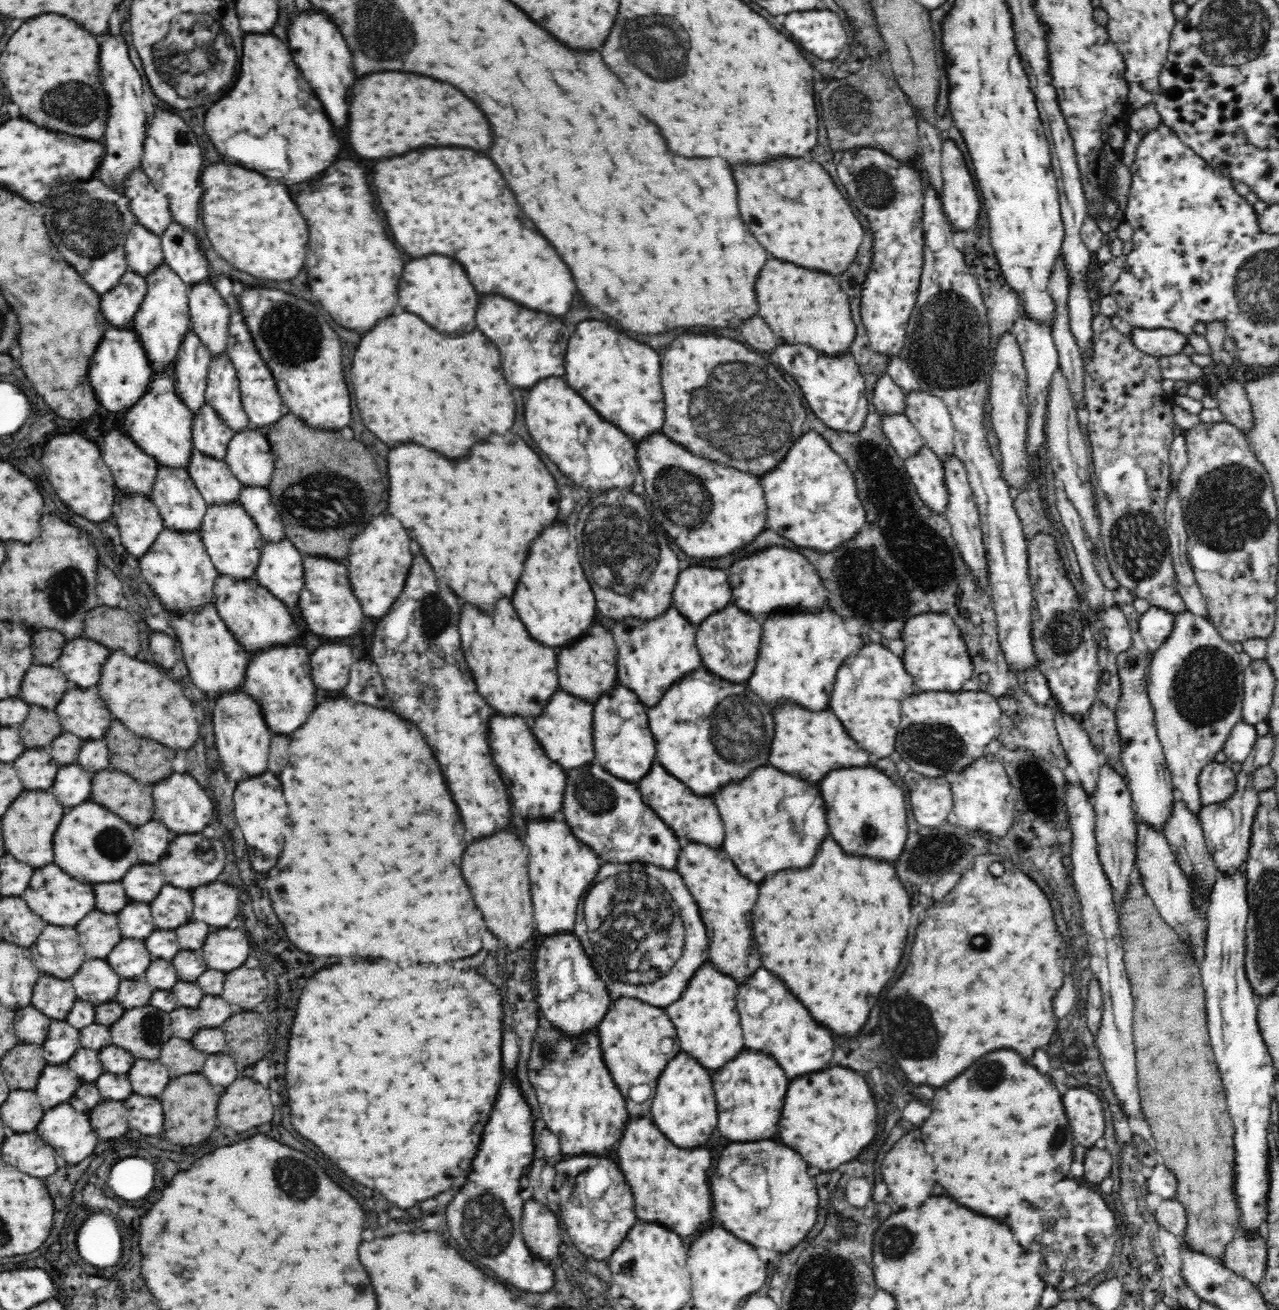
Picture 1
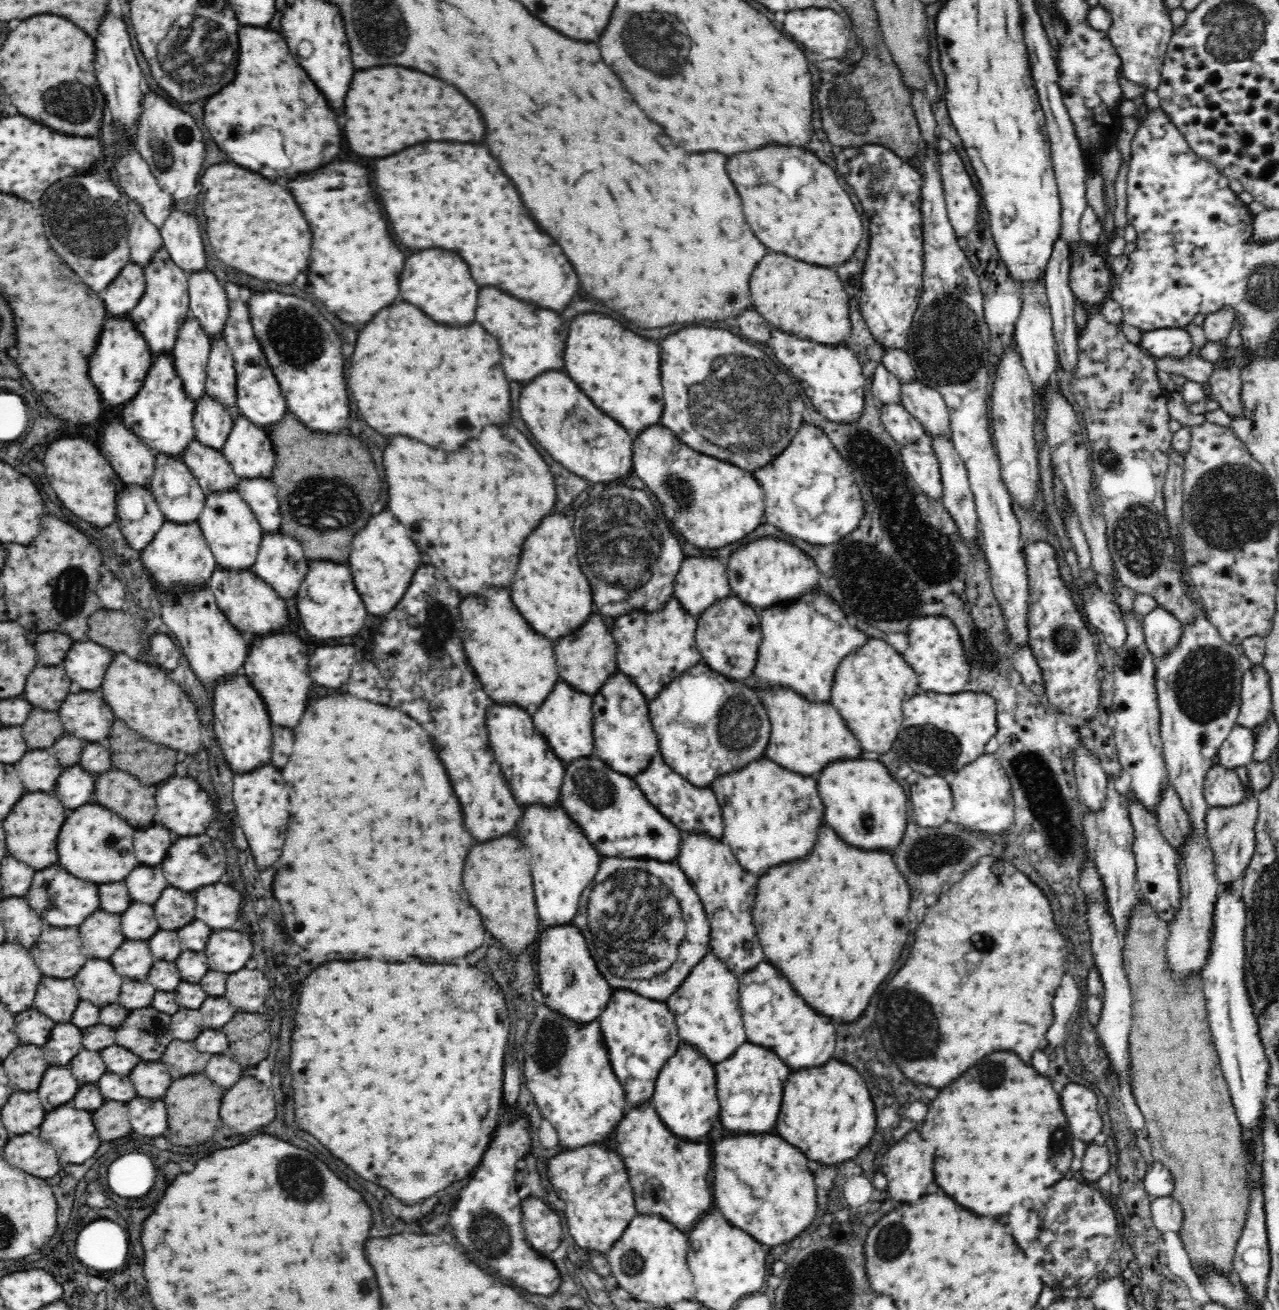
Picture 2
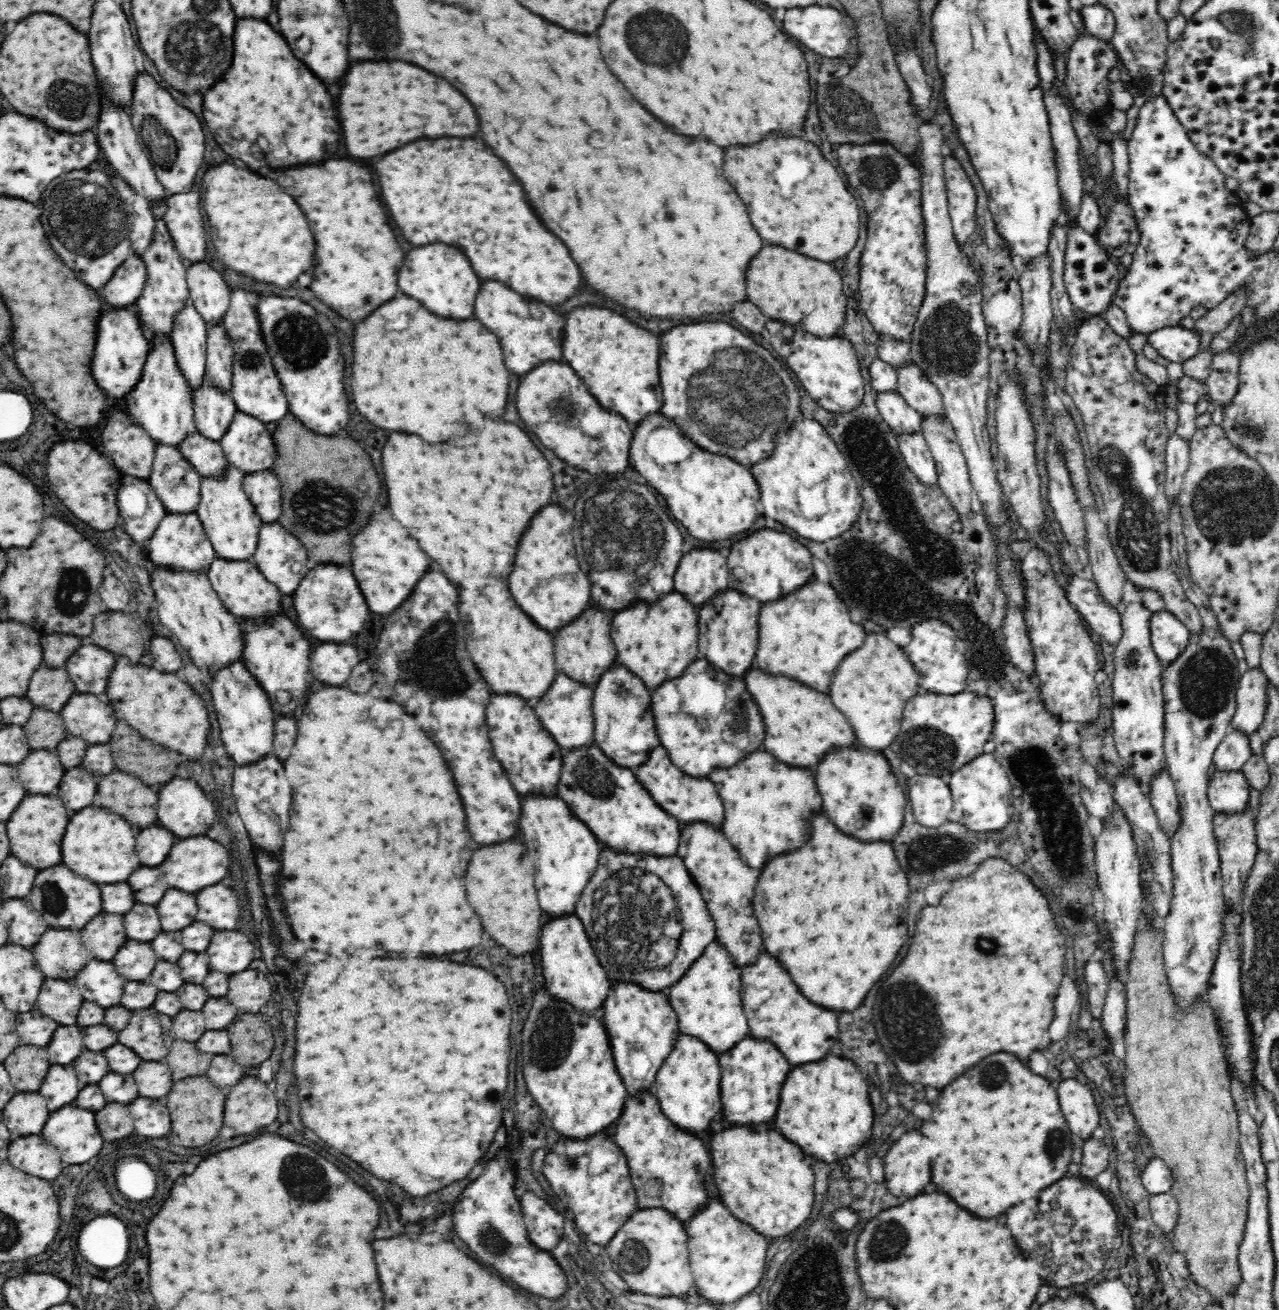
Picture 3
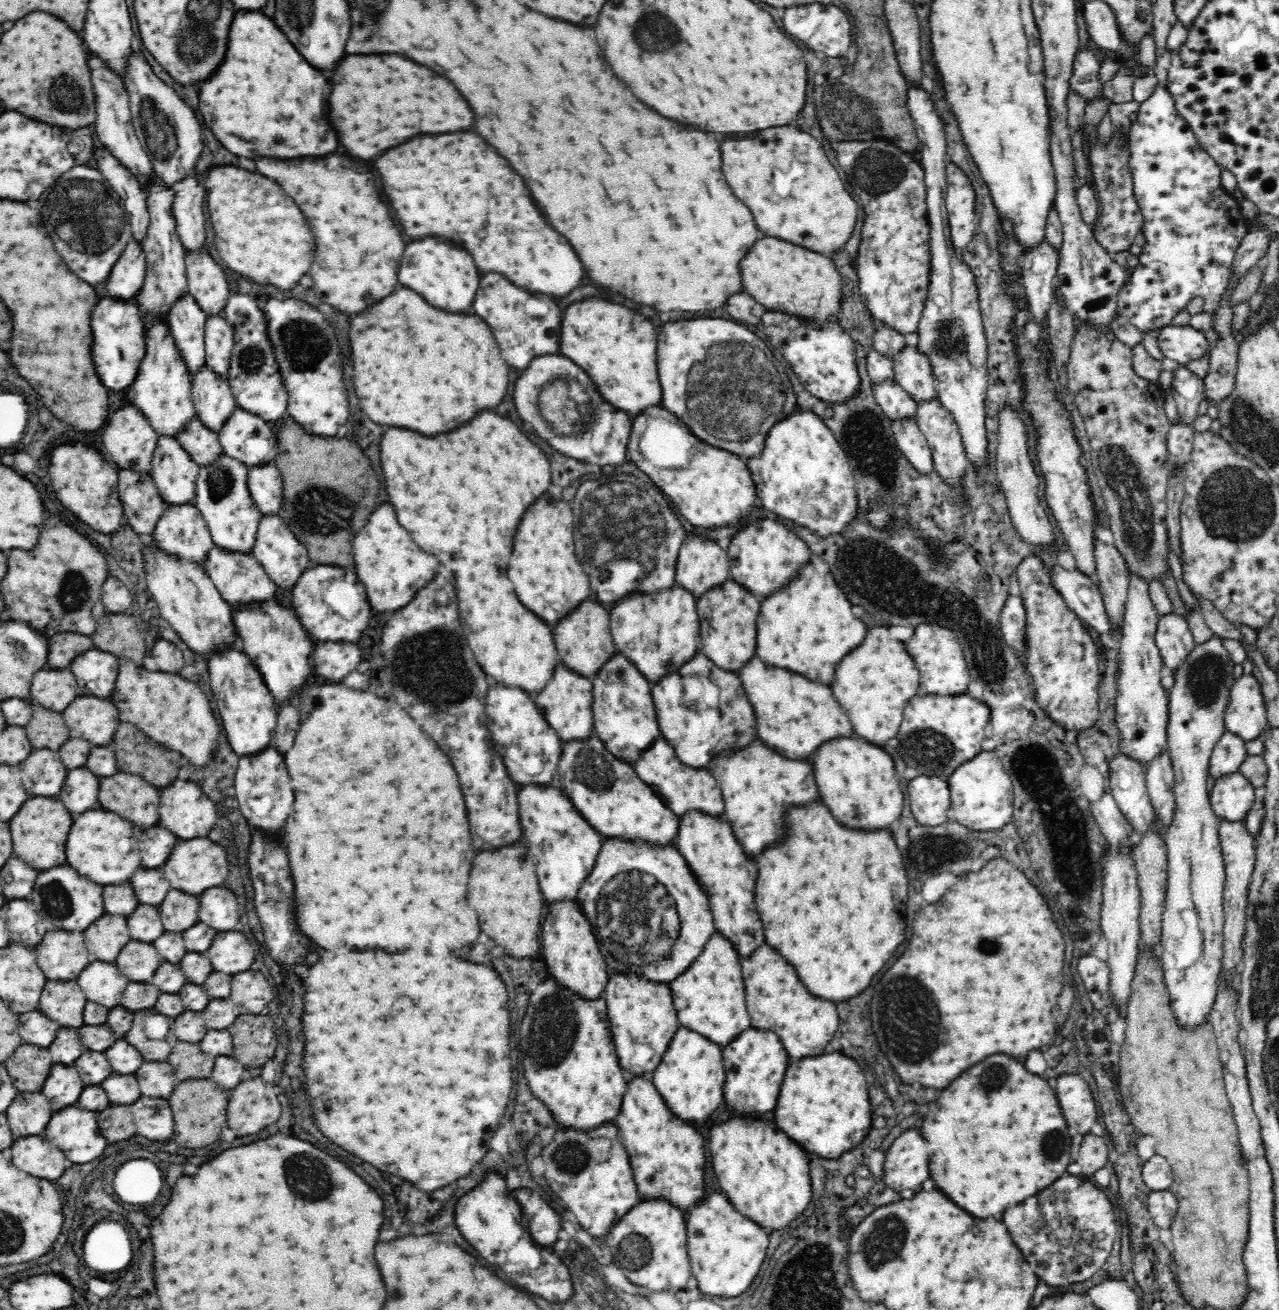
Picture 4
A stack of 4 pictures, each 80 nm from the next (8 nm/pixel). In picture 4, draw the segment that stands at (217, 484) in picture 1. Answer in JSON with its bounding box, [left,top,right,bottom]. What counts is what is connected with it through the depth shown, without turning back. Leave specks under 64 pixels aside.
[175,416,223,467]

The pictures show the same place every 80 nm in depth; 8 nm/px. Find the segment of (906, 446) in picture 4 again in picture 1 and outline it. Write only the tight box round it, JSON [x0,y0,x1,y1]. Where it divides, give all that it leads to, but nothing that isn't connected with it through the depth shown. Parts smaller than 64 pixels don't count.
[904,446,949,516]

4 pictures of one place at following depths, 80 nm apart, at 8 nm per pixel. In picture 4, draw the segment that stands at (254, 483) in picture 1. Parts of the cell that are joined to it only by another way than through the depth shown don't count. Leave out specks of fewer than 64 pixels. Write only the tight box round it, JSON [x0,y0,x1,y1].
[217,406,279,468]

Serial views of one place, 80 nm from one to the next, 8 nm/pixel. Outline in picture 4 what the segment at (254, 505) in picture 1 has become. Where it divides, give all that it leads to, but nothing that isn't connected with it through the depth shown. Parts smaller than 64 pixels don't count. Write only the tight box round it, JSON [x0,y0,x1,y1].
[246,463,283,516]

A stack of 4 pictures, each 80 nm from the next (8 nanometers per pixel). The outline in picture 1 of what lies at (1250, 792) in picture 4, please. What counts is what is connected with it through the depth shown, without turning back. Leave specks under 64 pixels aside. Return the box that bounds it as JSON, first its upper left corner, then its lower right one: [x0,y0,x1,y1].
[1198,758,1236,807]

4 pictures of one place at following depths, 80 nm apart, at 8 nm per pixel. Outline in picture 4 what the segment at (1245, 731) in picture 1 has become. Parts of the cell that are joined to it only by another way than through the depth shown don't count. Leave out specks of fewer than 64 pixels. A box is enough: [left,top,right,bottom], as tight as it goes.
[1209,731,1248,778]

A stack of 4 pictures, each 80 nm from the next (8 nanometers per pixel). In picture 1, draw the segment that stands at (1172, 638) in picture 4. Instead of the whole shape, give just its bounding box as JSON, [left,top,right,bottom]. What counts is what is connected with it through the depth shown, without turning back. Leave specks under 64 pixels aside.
[1138,606,1174,652]

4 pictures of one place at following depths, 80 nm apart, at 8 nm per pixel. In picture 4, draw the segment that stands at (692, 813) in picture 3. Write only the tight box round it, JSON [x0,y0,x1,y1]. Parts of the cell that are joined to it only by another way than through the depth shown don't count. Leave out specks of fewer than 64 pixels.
[633,739,724,819]

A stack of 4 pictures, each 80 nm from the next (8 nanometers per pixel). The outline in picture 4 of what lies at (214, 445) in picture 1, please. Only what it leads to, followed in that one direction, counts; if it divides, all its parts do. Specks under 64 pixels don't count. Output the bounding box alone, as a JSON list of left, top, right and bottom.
[191,365,237,435]

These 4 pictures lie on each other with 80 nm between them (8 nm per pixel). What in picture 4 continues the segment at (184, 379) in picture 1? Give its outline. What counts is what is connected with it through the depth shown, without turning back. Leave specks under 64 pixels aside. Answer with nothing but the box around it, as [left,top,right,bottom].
[167,292,207,378]

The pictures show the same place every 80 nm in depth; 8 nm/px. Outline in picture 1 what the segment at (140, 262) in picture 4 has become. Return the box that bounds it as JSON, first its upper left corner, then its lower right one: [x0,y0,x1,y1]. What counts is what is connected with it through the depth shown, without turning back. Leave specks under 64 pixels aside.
[102,269,147,329]

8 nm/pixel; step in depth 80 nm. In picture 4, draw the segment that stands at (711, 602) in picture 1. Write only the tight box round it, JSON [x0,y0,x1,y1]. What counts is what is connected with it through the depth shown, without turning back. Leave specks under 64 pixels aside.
[675,535,730,600]

